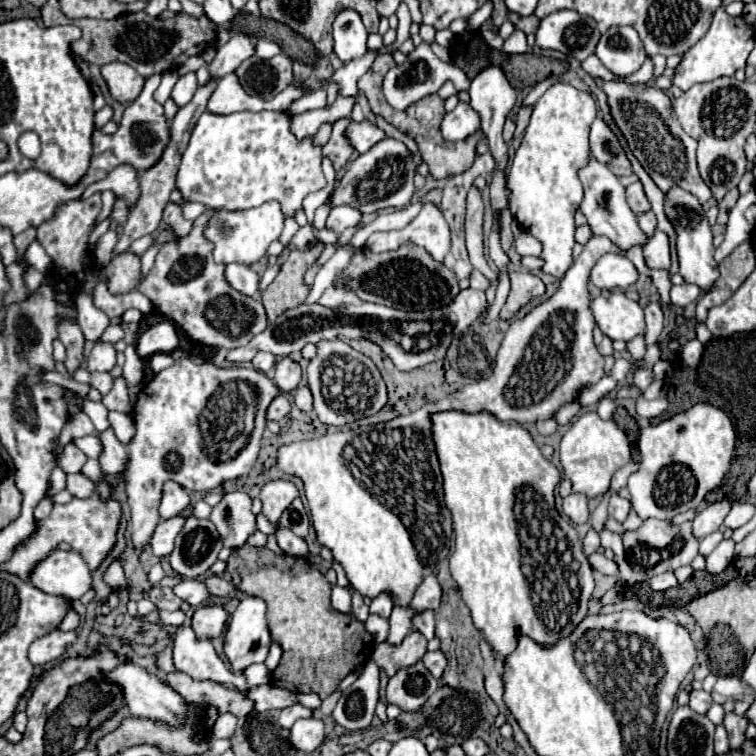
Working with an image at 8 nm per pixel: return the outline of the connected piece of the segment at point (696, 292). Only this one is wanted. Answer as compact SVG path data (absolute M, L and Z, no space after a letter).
M681 284L681 286L673 286L671 288L671 304L673 306L687 306L695 300L699 300L701 296L701 288L697 288L695 284Z

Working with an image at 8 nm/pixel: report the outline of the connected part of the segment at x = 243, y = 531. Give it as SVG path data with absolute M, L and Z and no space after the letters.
M229 492L213 508L209 520L217 526L223 546L241 548L255 532L255 514L251 512L251 496L245 492Z

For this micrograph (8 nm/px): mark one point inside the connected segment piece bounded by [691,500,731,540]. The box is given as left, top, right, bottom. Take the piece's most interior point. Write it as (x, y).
(709, 520)

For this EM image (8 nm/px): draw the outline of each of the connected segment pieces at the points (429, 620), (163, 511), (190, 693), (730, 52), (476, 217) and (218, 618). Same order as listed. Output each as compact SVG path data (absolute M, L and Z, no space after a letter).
M423 612L421 616L413 618L413 628L417 632L421 632L427 640L431 640L435 636L435 618L433 612Z
M169 482L163 488L163 500L161 500L161 506L159 506L159 514L161 514L161 518L179 516L189 508L189 504L191 504L189 494L179 484Z
M171 672L167 684L179 692L185 702L193 704L213 704L219 712L231 712L235 716L247 716L253 710L253 700L247 698L245 692L235 688L227 688L217 682L195 682L191 676L183 672Z
M719 8L713 16L709 32L689 52L683 54L681 64L675 68L673 84L685 92L693 84L711 82L721 76L733 76L735 70L745 68L745 60L751 54L753 46L755 46L755 30L745 22L745 18L743 16L733 18L723 8Z
M473 186L466 198L465 242L471 264L491 280L491 288L485 292L487 302L491 304L497 288L497 272L493 272L483 258L483 212L485 206L481 200L481 192Z
M221 606L199 608L193 616L193 630L199 638L215 638L223 632L227 618L229 616Z

